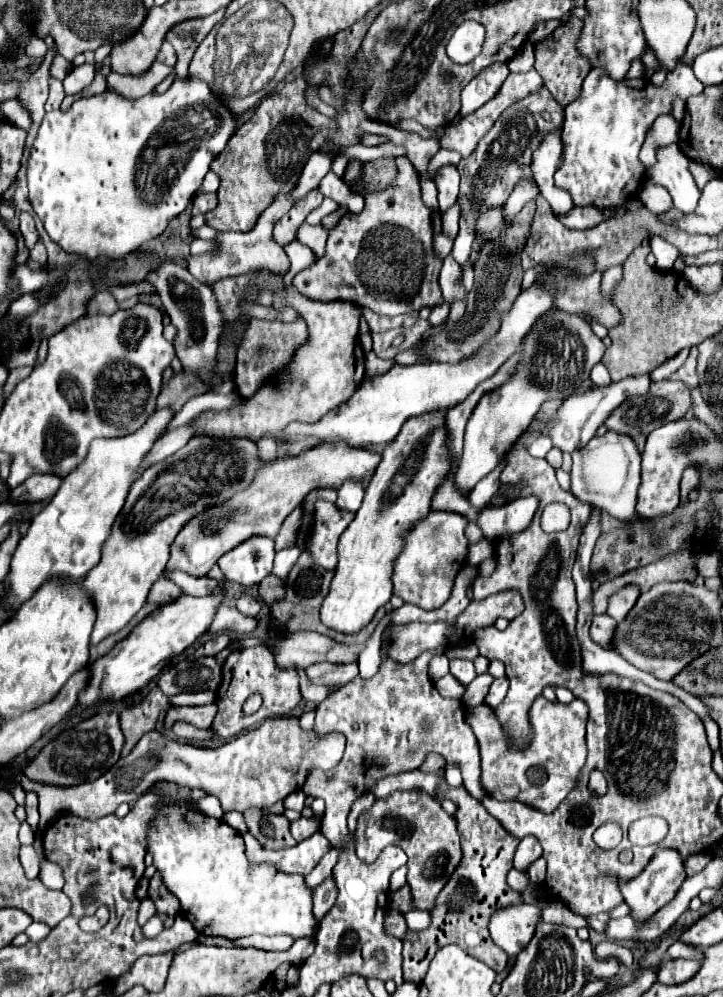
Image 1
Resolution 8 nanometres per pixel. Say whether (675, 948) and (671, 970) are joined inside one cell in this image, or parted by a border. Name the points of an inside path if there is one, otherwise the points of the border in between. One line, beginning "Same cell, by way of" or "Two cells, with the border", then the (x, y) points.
Two cells, with the border (664, 959), (674, 960), (679, 958), (692, 958), (697, 959), (699, 962), (701, 962)

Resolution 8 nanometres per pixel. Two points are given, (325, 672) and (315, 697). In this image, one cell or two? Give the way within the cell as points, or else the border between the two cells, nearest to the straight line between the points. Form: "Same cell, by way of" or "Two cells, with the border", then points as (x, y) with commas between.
Two cells, with the border (305, 669), (306, 677), (309, 681), (309, 684), (319, 686), (331, 686), (333, 688)

